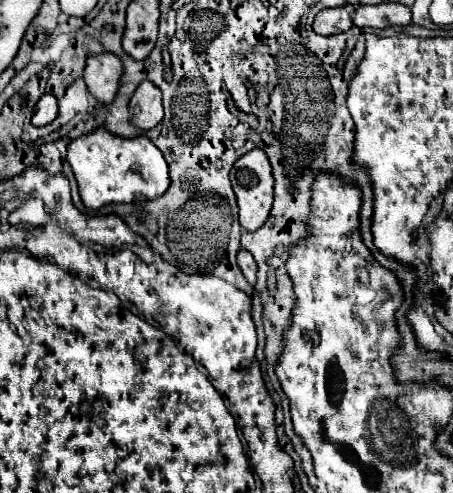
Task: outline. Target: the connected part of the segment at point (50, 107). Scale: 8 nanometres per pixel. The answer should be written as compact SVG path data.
M42 95L40 101L36 103L36 109L34 109L34 115L32 115L32 125L36 127L44 127L48 123L52 123L58 115L58 103L56 103L56 97L54 95Z

